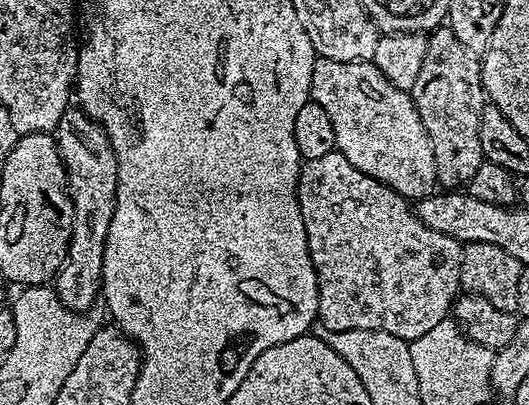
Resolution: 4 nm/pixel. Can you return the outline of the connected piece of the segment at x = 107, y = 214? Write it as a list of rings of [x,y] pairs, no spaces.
[[[69,107],[54,131],[56,146],[68,177],[68,194],[72,196],[74,223],[68,257],[54,278],[58,299],[69,309],[79,310],[91,297],[102,293],[102,259],[106,235],[116,210],[116,176],[118,163],[110,139],[100,122],[90,119],[79,107]]]

